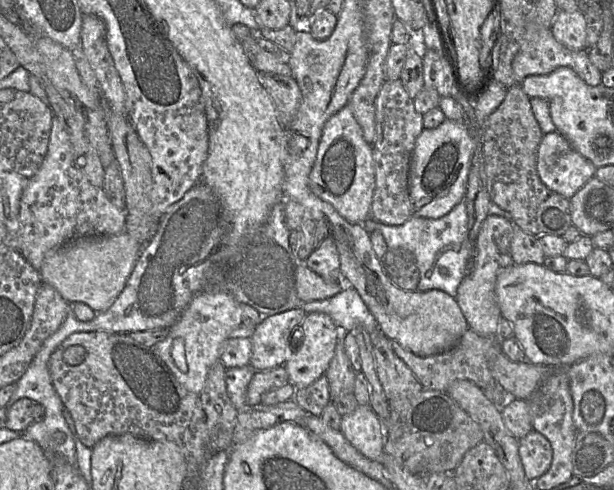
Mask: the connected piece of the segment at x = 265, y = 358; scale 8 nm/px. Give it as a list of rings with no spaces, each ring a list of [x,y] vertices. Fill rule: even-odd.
[[[296,308],[262,320],[250,337],[249,366],[254,372],[283,366],[288,355],[287,339],[303,320],[305,312]]]

